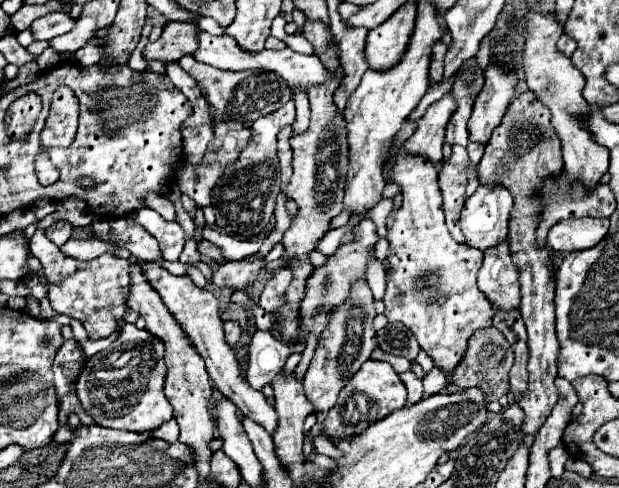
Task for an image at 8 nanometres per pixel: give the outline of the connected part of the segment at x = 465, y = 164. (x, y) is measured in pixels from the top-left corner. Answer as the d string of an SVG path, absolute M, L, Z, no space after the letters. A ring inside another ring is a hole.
M452 145L452 155L440 163L438 171L438 183L444 197L444 211L446 211L446 225L456 241L462 241L462 231L458 225L462 205L466 201L466 169L472 169L474 165L468 159L466 147Z

